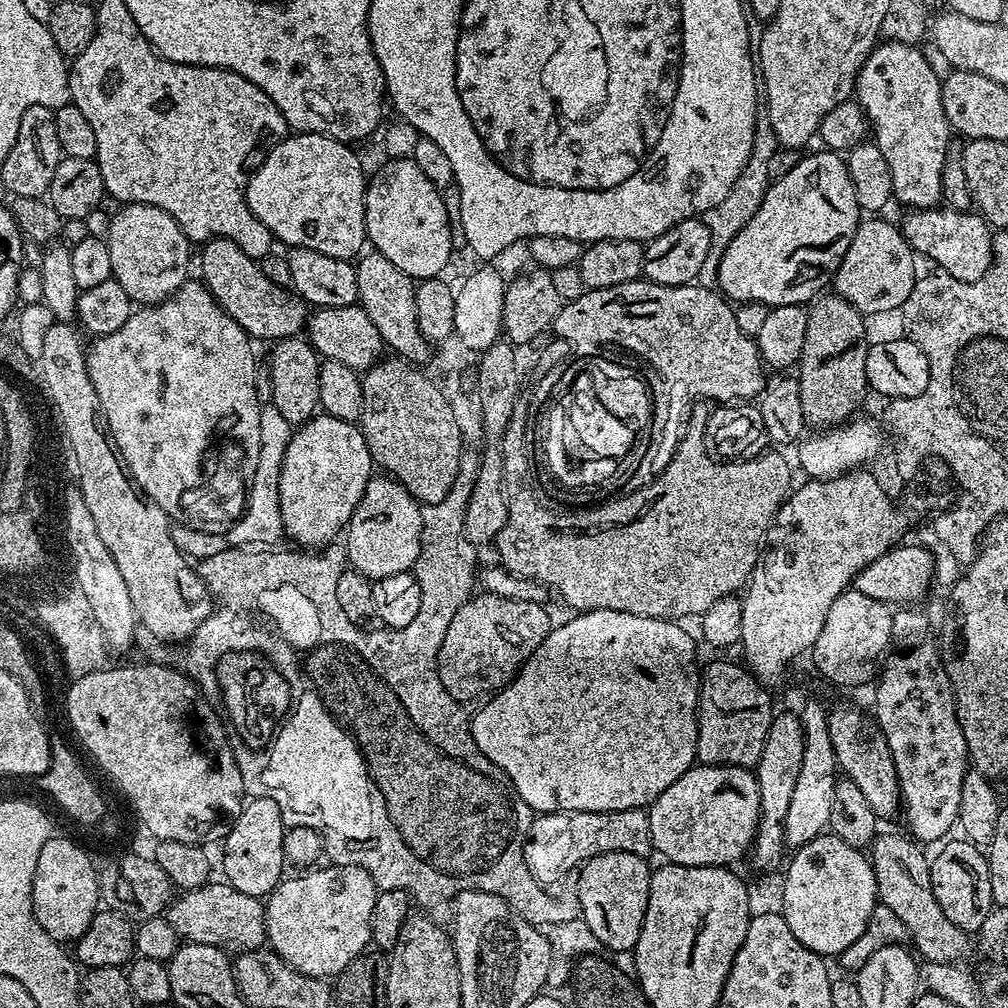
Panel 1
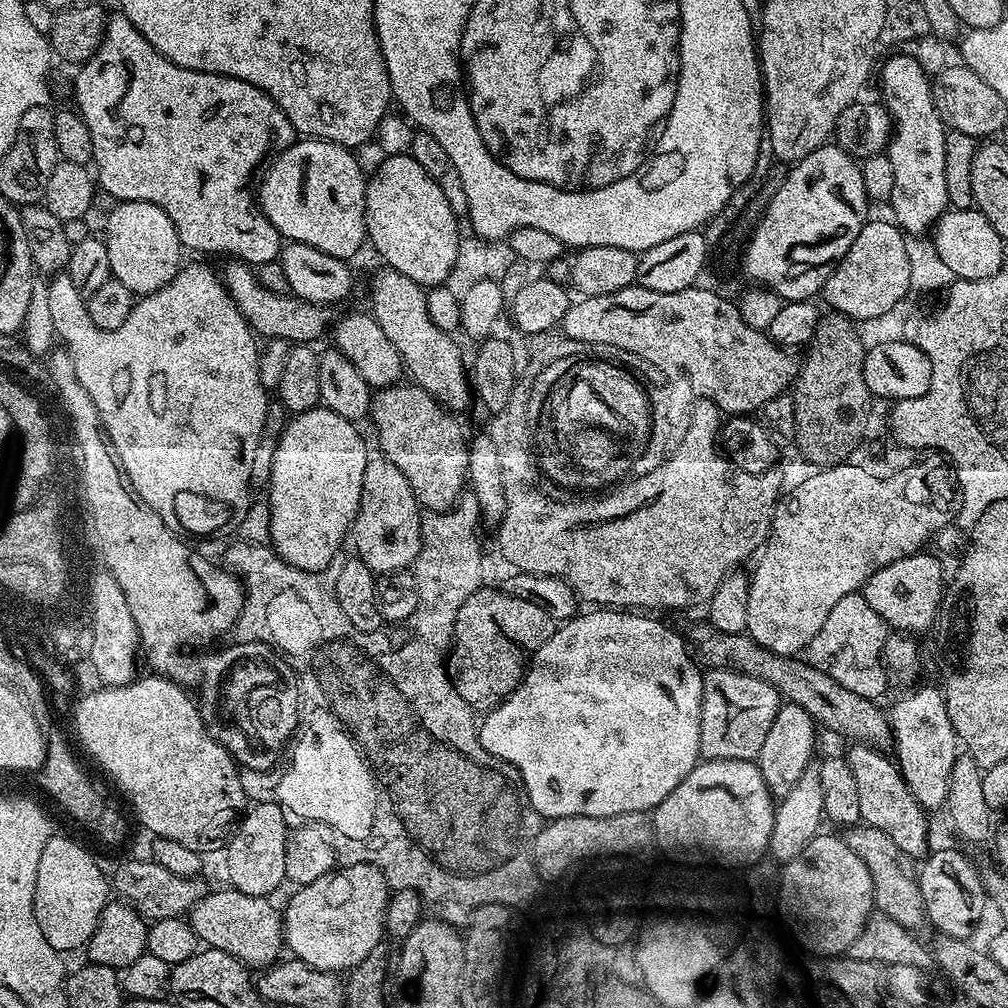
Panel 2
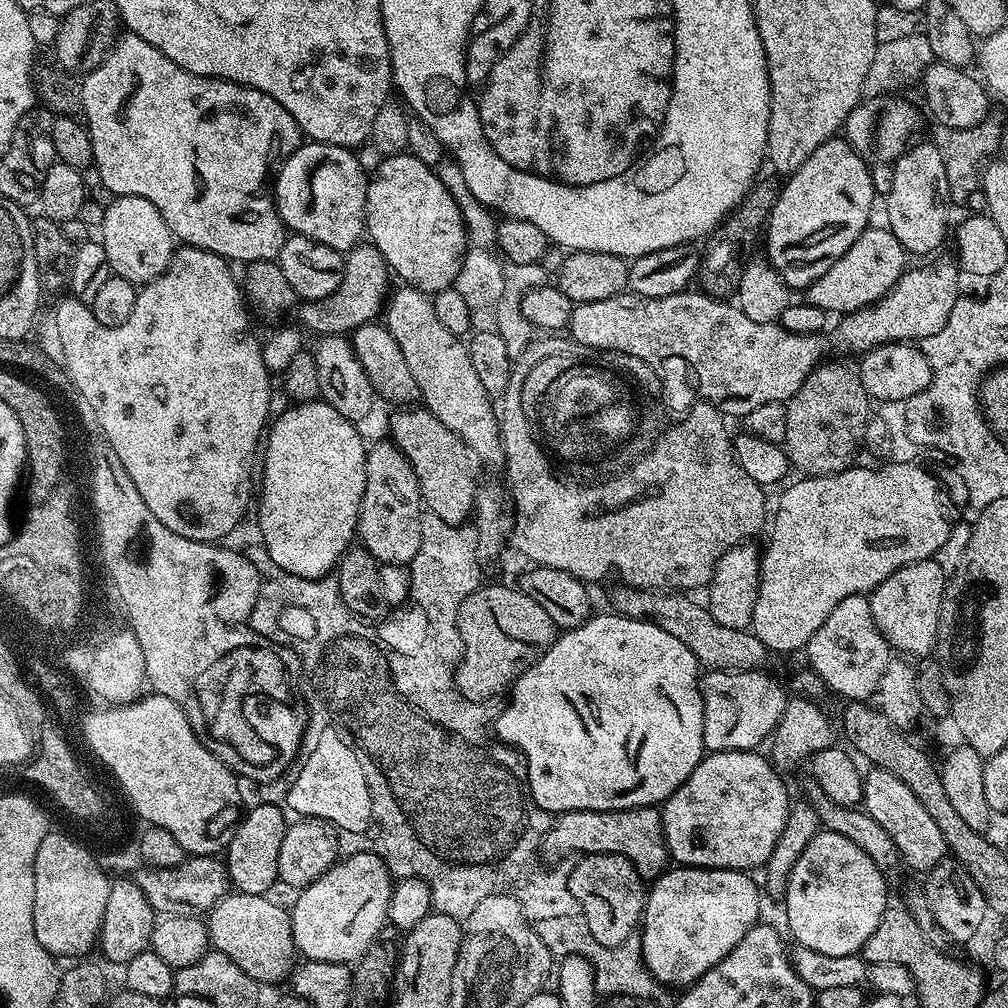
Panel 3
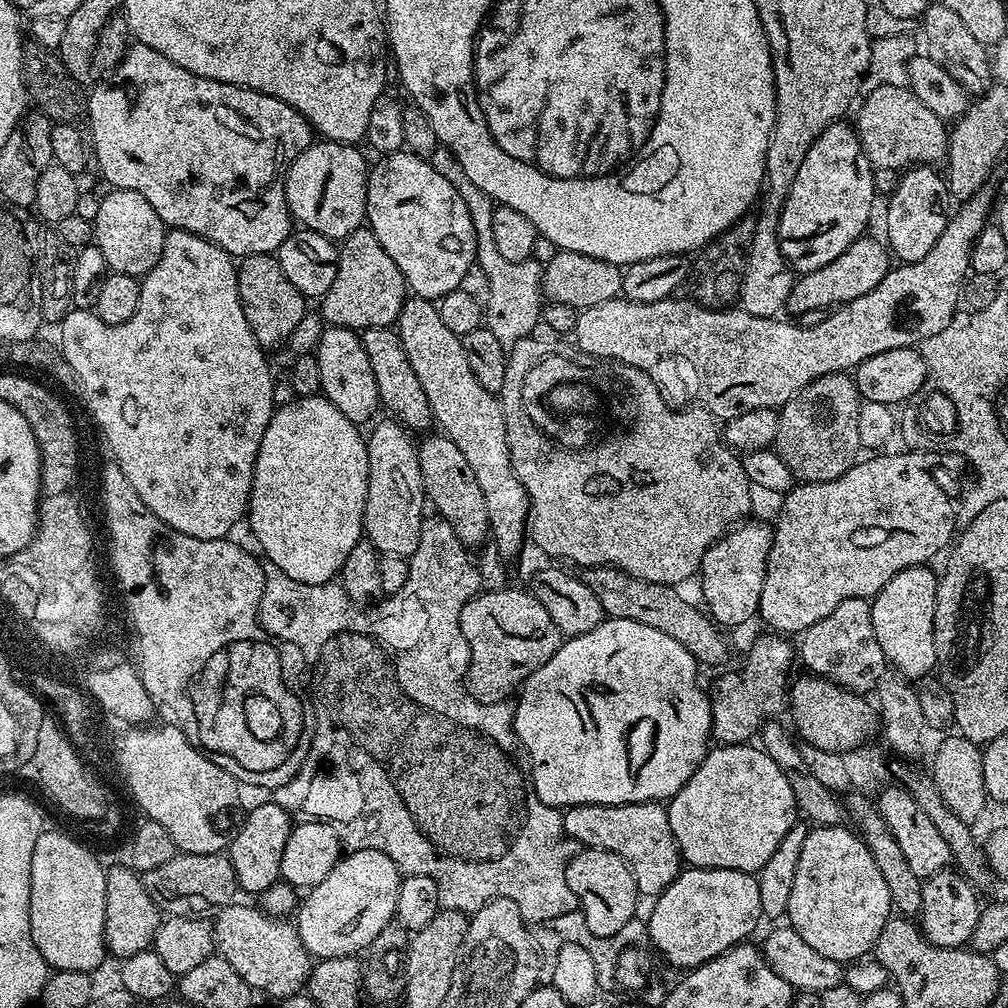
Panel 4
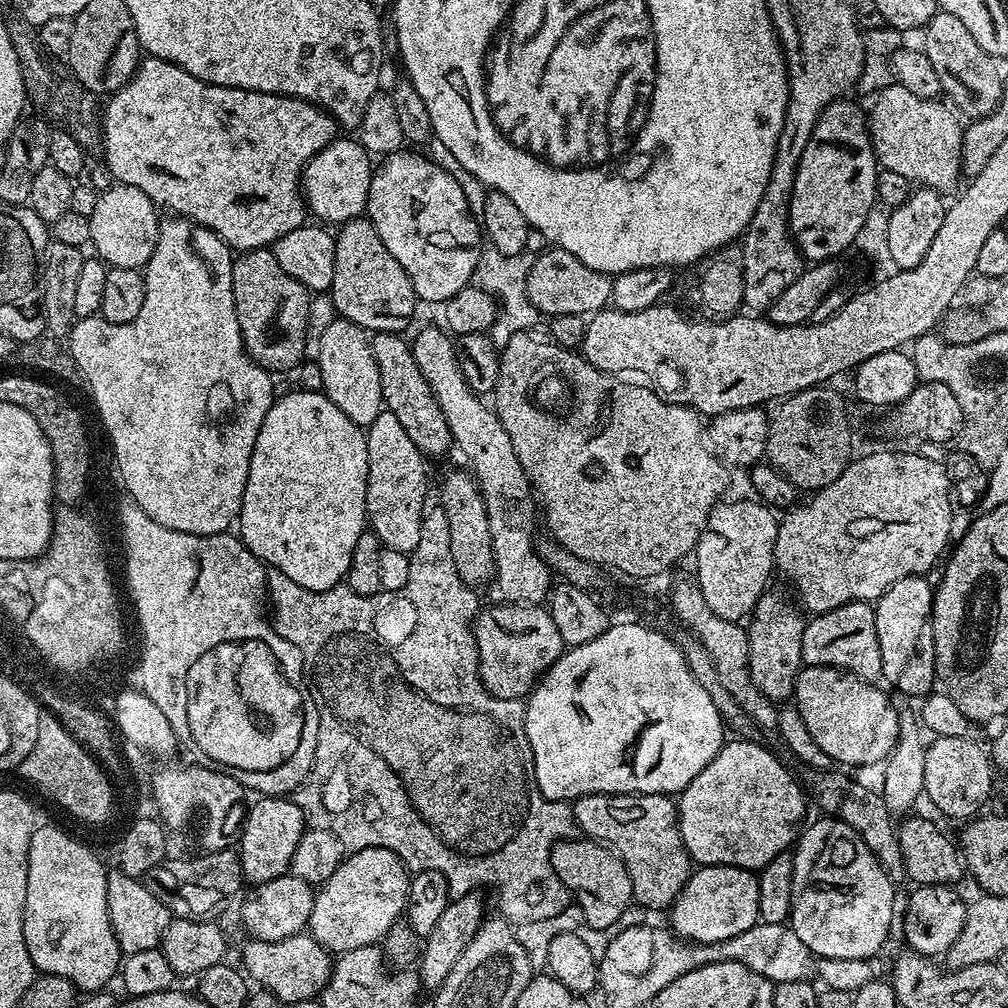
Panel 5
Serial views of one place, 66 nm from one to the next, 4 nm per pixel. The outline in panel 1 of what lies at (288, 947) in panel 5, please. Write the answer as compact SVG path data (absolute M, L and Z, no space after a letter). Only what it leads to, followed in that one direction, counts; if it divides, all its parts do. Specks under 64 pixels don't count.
M209 882L202 888L193 888L177 895L168 905L166 918L170 926L180 936L181 941L190 944L205 944L215 948L223 948L229 954L252 952L265 943L266 933L264 930L264 909L261 897L242 894L242 890L234 890L234 886L227 882Z

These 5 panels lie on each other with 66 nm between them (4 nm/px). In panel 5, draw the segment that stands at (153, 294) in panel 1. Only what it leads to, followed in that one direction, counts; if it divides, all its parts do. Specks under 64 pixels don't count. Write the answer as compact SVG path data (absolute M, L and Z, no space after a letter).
M119 182L103 189L94 202L94 214L88 216L90 222L90 248L103 260L108 268L143 269L154 254L158 242L162 216L150 197L142 194L134 186Z

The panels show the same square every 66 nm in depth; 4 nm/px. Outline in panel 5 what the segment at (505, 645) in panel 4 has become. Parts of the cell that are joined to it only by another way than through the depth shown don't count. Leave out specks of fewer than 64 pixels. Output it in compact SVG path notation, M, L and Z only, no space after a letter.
M494 603L493 608L485 607L474 621L480 680L493 696L503 700L524 700L549 666L565 651L566 645L547 607L498 603Z

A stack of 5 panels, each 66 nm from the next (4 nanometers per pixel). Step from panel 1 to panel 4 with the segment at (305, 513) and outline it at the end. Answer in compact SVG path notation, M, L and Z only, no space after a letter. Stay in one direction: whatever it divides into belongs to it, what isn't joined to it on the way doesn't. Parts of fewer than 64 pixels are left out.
M323 395L301 396L290 401L288 405L277 407L273 411L270 422L266 426L266 434L262 434L262 446L258 446L258 458L252 475L252 489L248 499L246 513L246 525L252 531L258 547L264 551L264 560L274 562L282 574L294 578L294 582L306 582L307 584L327 584L339 577L342 566L349 556L350 550L362 539L364 530L364 507L366 506L366 490L368 489L368 446L365 437L360 436L361 429L353 424L342 410L338 410Z

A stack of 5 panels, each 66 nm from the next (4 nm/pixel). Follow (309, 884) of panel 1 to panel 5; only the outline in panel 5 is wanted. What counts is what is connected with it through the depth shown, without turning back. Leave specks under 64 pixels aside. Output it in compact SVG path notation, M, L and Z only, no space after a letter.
M367 848L345 855L328 881L319 885L312 902L307 931L333 954L379 945L396 920L405 915L409 869L385 848Z

